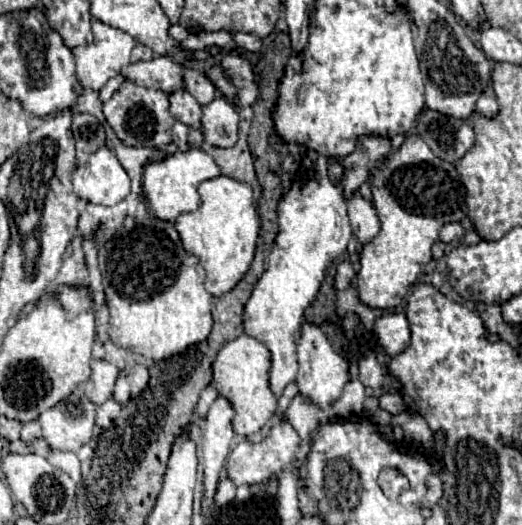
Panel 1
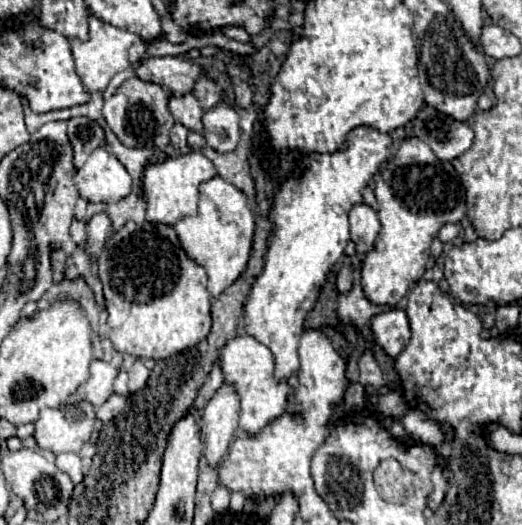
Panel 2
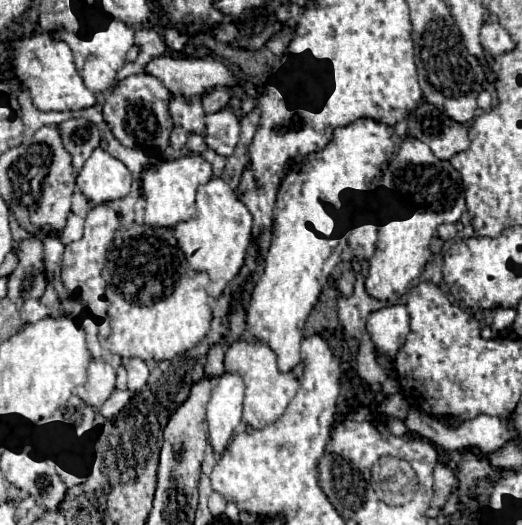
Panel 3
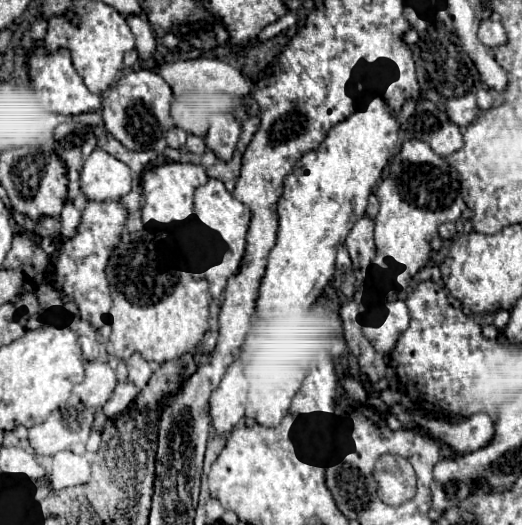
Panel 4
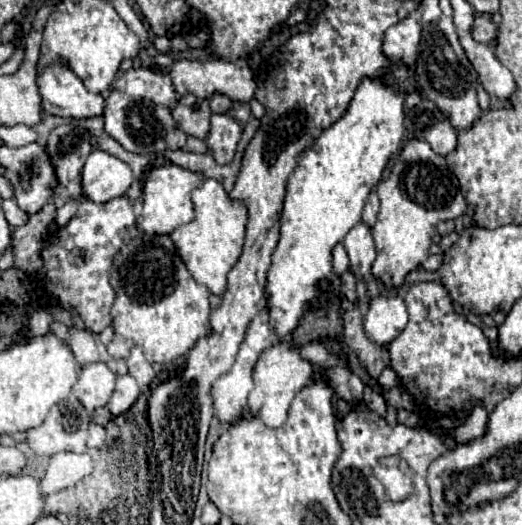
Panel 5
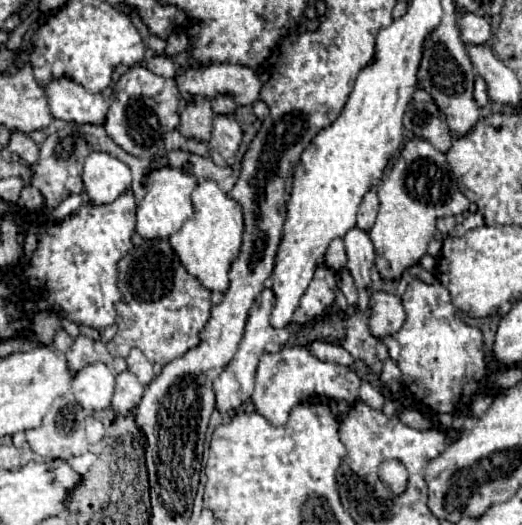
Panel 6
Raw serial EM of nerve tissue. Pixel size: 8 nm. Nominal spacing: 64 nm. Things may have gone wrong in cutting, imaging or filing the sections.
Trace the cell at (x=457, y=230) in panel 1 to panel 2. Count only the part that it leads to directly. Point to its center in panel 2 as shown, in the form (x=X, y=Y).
(x=448, y=234)

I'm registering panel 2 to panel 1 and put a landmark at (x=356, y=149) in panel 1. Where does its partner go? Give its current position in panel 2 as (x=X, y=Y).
(x=356, y=149)

